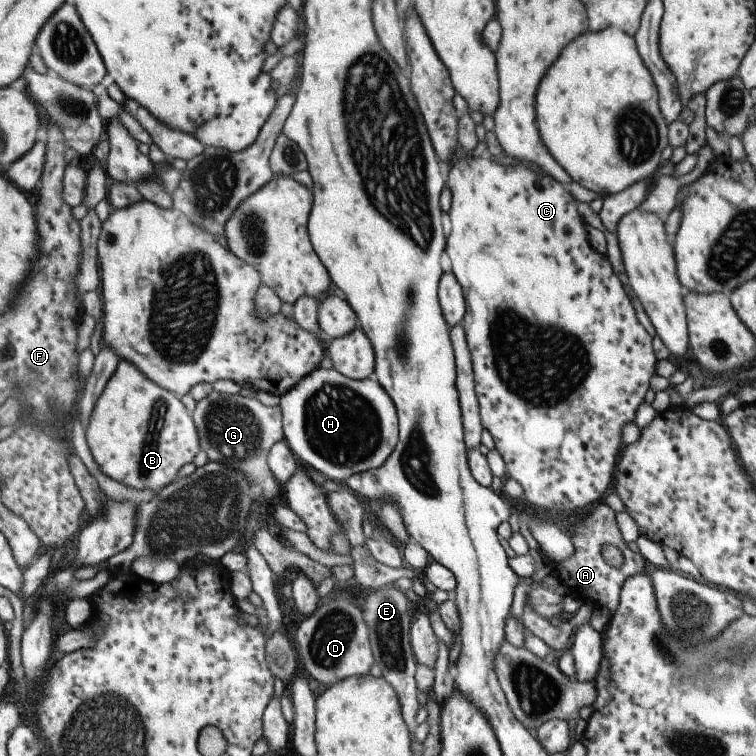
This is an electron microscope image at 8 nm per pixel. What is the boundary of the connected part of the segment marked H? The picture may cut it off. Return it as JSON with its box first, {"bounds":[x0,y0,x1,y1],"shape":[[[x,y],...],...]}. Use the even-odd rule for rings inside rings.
{"bounds":[278,369,398,484],"shape":[[[314,369],[278,396],[283,440],[299,464],[339,484],[356,473],[377,469],[398,440],[396,411],[373,380],[350,380],[336,371]]]}

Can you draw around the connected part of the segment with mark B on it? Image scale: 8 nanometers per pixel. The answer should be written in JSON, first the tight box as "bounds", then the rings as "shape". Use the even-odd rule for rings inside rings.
{"bounds":[84,361,200,491],"shape":[[[119,361],[89,414],[84,440],[99,472],[115,482],[135,490],[157,491],[178,477],[179,469],[193,461],[200,443],[192,416],[179,398],[145,379],[132,365]]]}

